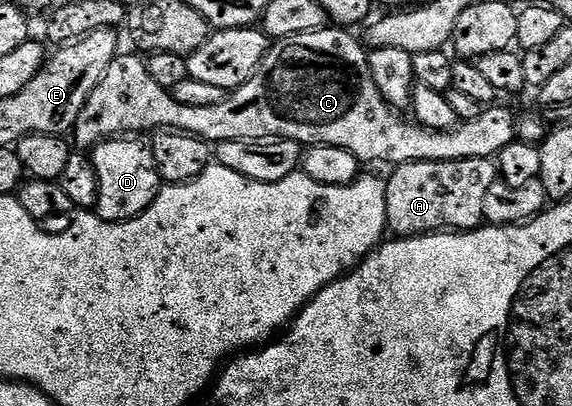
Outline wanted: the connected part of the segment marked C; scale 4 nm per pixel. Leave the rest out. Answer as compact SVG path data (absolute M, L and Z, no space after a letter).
M327 28L317 30L316 32L308 32L307 34L297 34L291 38L275 41L264 56L262 67L239 90L227 93L226 99L223 102L216 106L209 106L208 108L196 108L188 104L180 104L174 99L171 91L165 90L160 84L156 84L156 80L152 80L152 72L148 72L145 61L137 53L134 53L135 55L126 54L126 52L119 53L118 57L112 60L112 64L108 64L108 72L104 72L104 80L100 80L100 84L96 84L96 92L92 92L92 96L88 96L88 104L84 104L84 108L80 112L80 116L76 120L72 131L72 137L74 137L74 140L72 139L73 145L78 148L93 148L101 144L101 142L109 141L110 138L145 135L145 130L150 130L149 132L178 130L181 134L191 134L197 138L203 138L211 144L217 144L219 142L257 142L259 138L287 138L293 142L302 143L303 147L306 148L312 146L331 146L332 148L350 150L352 156L356 156L359 163L362 164L366 164L366 162L401 164L404 162L455 162L456 160L472 160L473 158L494 160L497 159L498 153L501 150L508 148L508 144L512 144L517 139L518 127L516 125L516 114L513 114L508 107L502 106L503 104L495 104L483 108L480 116L476 117L476 119L459 121L453 130L429 130L428 128L415 124L413 121L407 120L405 122L398 115L401 113L395 107L389 106L386 103L384 96L380 92L380 88L376 88L376 80L372 80L372 68L370 67L370 55L367 47L359 39L358 43L350 34L353 33L346 28Z

